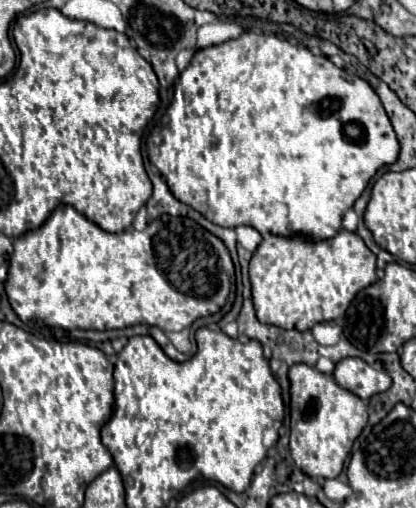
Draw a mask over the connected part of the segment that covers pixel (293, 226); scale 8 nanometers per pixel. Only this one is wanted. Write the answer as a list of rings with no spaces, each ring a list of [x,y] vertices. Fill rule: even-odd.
[[[245,32],[245,34],[241,34],[239,38],[227,40],[227,42],[219,44],[219,46],[209,46],[209,48],[203,48],[203,50],[197,50],[197,52],[193,54],[189,66],[179,74],[179,82],[175,86],[173,100],[171,104],[169,104],[167,112],[163,114],[161,124],[157,124],[157,126],[151,130],[151,134],[147,136],[147,156],[149,156],[149,162],[151,163],[151,168],[149,169],[153,170],[154,168],[159,168],[159,170],[157,169],[157,172],[154,174],[159,174],[165,178],[167,186],[171,186],[173,196],[175,196],[179,202],[183,202],[183,204],[191,206],[193,210],[197,210],[199,214],[203,214],[207,220],[215,222],[217,226],[225,226],[225,228],[251,226],[251,228],[255,228],[255,230],[259,230],[259,232],[271,232],[271,234],[285,236],[285,238],[289,238],[289,236],[297,236],[297,234],[303,234],[307,240],[319,242],[319,240],[325,240],[325,238],[333,238],[333,236],[341,230],[343,214],[345,214],[345,212],[355,204],[355,200],[357,200],[357,198],[361,196],[361,192],[367,188],[367,184],[369,184],[369,180],[375,176],[375,172],[377,172],[381,166],[385,166],[385,164],[393,164],[393,162],[397,160],[397,156],[399,156],[399,142],[397,142],[395,132],[393,132],[393,126],[391,126],[391,122],[389,122],[389,118],[387,118],[387,114],[385,114],[385,110],[383,110],[383,106],[381,106],[381,102],[379,102],[379,96],[375,94],[375,90],[373,90],[373,88],[371,88],[363,78],[359,78],[359,76],[355,76],[355,74],[349,74],[347,70],[337,68],[337,66],[335,66],[327,56],[323,56],[323,54],[313,54],[309,48],[305,48],[305,46],[295,46],[295,44],[291,44],[291,42],[283,40],[283,38],[279,38],[277,34]]]

